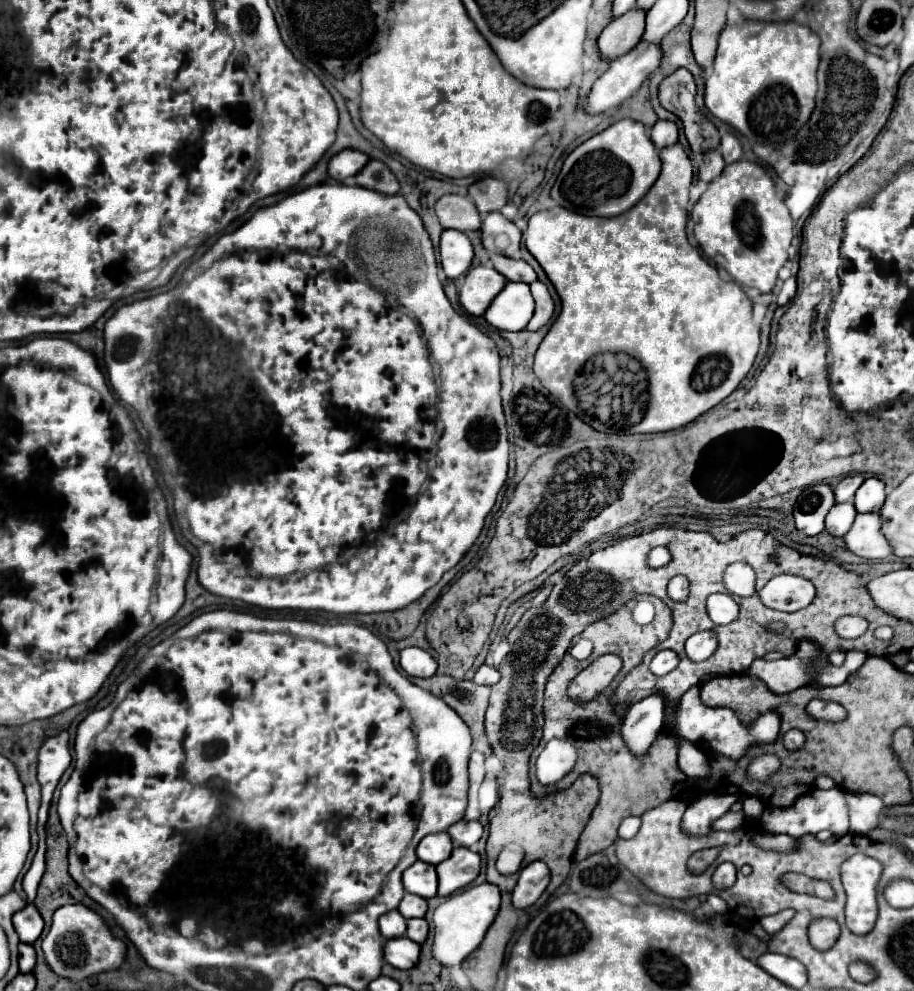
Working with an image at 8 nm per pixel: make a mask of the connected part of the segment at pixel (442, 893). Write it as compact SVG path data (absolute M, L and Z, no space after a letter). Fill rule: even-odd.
M456 847L452 851L452 855L444 861L436 865L438 871L438 897L446 897L452 895L454 891L470 885L480 873L480 855L464 849L464 847Z

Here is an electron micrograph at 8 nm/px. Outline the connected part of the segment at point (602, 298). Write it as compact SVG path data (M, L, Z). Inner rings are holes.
M672 145L660 149L662 159L662 173L652 185L652 189L626 213L618 217L590 217L580 215L572 211L564 211L562 207L552 207L548 211L540 211L530 217L528 231L526 231L526 247L534 255L534 259L540 263L540 267L546 271L548 279L556 287L560 299L562 299L562 311L546 337L542 339L536 355L534 355L534 373L544 383L544 387L572 413L576 413L584 423L594 427L602 433L618 433L618 435L632 435L632 433L658 433L658 431L672 431L678 429L690 421L694 421L704 411L718 405L722 399L726 399L740 381L748 375L756 353L760 345L758 327L752 323L752 303L742 291L738 283L724 283L718 275L718 271L700 257L698 249L694 249L686 239L686 203L688 203L688 189L692 185L692 163L682 149L682 145Z

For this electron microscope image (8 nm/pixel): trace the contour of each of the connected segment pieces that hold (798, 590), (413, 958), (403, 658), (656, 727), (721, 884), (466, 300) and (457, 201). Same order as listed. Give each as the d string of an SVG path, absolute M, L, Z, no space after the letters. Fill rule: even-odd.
M776 575L758 595L766 607L788 613L804 609L814 599L812 583L796 575Z
M408 937L390 939L384 945L384 959L396 969L412 969L420 959L420 945L412 943Z
M408 647L400 651L400 667L410 677L424 677L424 679L436 675L436 669L438 669L434 657L418 647Z
M652 695L650 699L642 699L632 705L622 723L622 739L632 751L632 755L642 757L648 753L656 737L660 735L664 725L664 701L660 695Z
M722 863L716 867L714 875L712 875L712 885L714 889L728 889L732 887L736 881L736 867L732 863Z
M472 267L460 289L460 303L470 315L484 315L492 299L502 291L506 279L494 267Z
M444 195L434 205L436 217L444 229L456 227L478 227L482 225L480 213L470 197L462 195Z

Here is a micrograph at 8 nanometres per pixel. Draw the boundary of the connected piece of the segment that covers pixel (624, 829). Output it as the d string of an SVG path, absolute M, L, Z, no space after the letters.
M628 817L620 823L620 829L618 829L618 835L624 837L624 839L630 839L638 833L638 827L640 827L640 817Z

